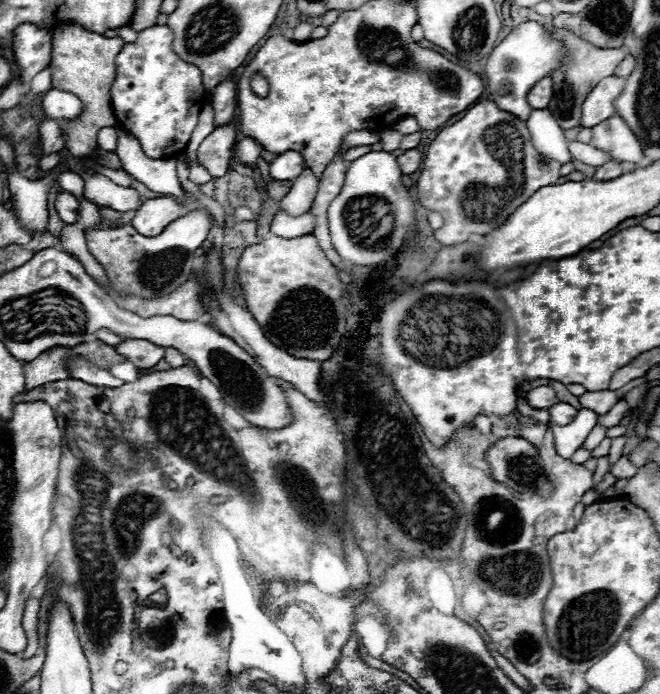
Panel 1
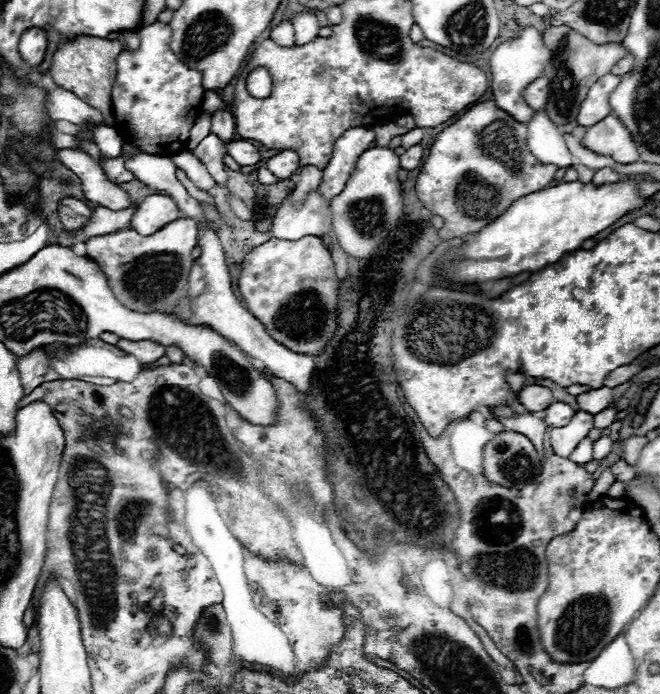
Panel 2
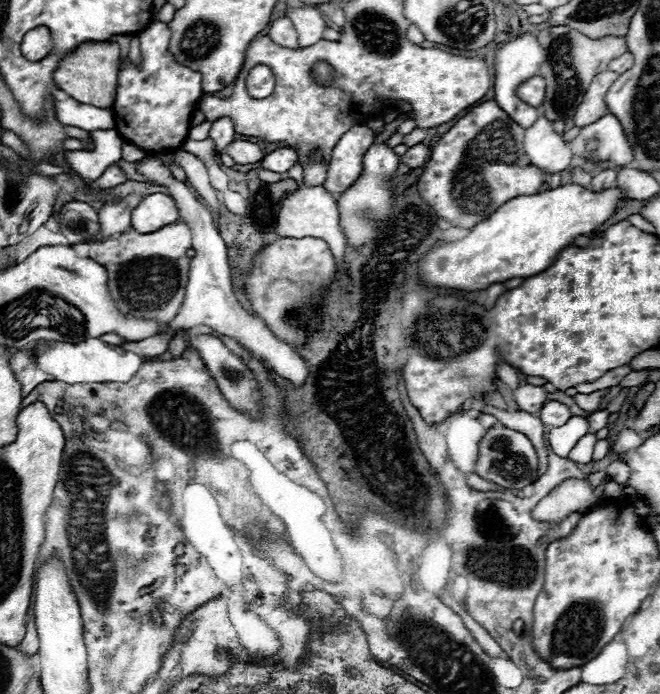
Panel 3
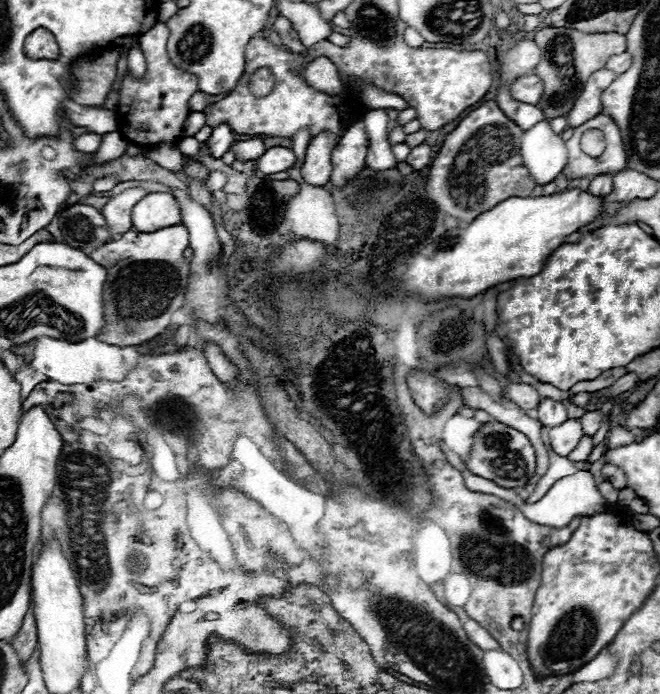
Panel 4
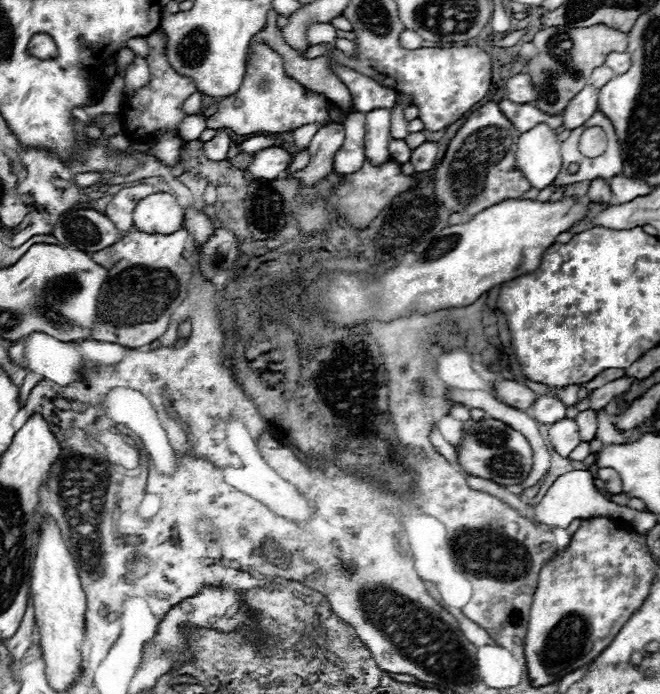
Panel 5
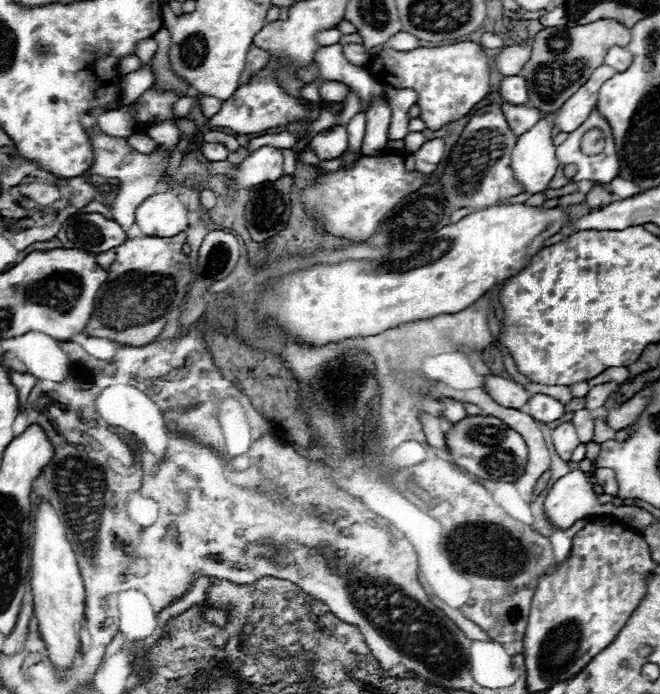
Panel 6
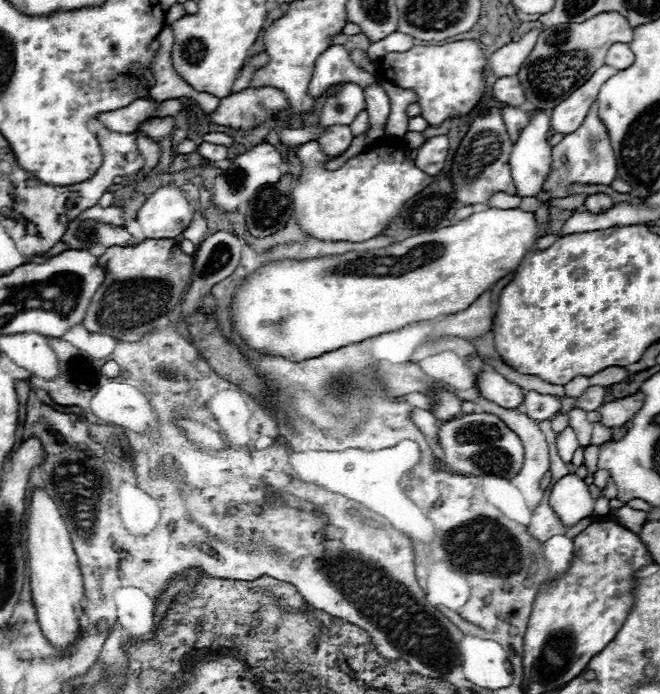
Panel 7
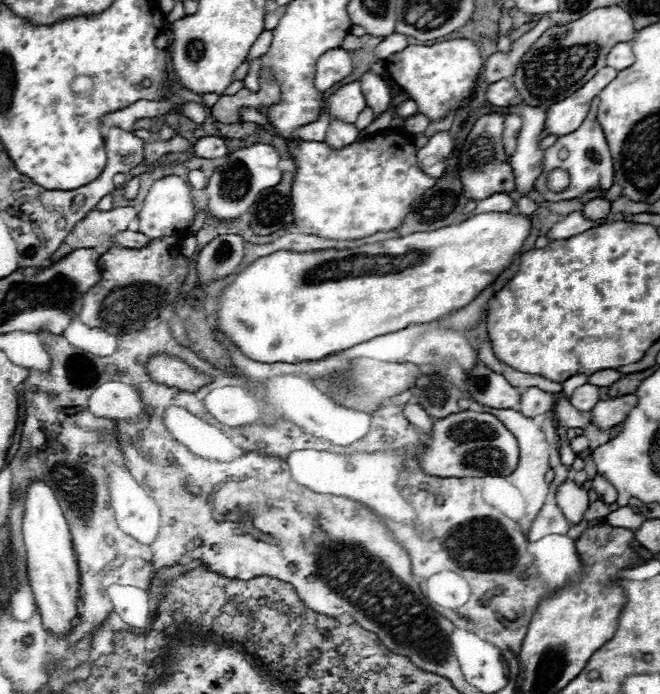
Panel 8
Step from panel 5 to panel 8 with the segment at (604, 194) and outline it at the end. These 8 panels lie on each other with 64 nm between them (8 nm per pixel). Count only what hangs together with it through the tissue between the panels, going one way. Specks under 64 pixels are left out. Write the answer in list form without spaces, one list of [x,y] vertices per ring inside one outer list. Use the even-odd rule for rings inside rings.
[[[594,198],[584,204],[584,214],[586,218],[592,218],[592,220],[604,218],[610,214],[610,202],[606,198]]]

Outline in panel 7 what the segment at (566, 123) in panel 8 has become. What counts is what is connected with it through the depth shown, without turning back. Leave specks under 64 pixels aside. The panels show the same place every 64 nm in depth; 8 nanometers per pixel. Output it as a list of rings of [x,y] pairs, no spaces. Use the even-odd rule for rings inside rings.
[[[602,66],[600,70],[596,70],[592,74],[592,78],[584,86],[580,86],[580,90],[576,90],[572,96],[568,96],[564,102],[560,102],[560,106],[556,106],[550,116],[552,130],[560,132],[560,134],[570,134],[572,130],[576,130],[584,122],[592,102],[596,100],[600,86],[608,78],[612,78],[612,74],[616,74],[616,72],[618,72],[616,68]]]

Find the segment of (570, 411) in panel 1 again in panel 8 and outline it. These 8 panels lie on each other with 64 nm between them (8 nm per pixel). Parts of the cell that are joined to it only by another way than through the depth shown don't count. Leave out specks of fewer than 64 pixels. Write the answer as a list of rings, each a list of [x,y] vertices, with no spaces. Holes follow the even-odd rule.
[[[526,388],[522,392],[518,410],[528,418],[540,416],[540,414],[548,414],[548,412],[554,410],[554,396],[548,394],[548,392],[542,392],[538,388]]]

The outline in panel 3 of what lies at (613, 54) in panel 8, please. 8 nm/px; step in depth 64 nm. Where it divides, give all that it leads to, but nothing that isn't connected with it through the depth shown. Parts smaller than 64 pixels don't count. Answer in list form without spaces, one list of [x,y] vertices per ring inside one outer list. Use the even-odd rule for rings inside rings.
[[[626,52],[626,54],[622,54],[620,58],[616,58],[616,60],[610,62],[610,70],[612,70],[612,72],[618,72],[618,74],[624,74],[626,70],[632,68],[632,62],[634,62],[632,54]]]

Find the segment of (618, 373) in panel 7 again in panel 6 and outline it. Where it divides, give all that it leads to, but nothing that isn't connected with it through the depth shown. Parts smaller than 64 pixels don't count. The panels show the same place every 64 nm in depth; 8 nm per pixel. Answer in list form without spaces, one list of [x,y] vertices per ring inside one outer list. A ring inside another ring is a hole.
[[[608,368],[602,374],[598,374],[596,378],[592,378],[588,384],[598,386],[598,384],[606,384],[606,382],[626,382],[626,380],[628,380],[626,368]]]

